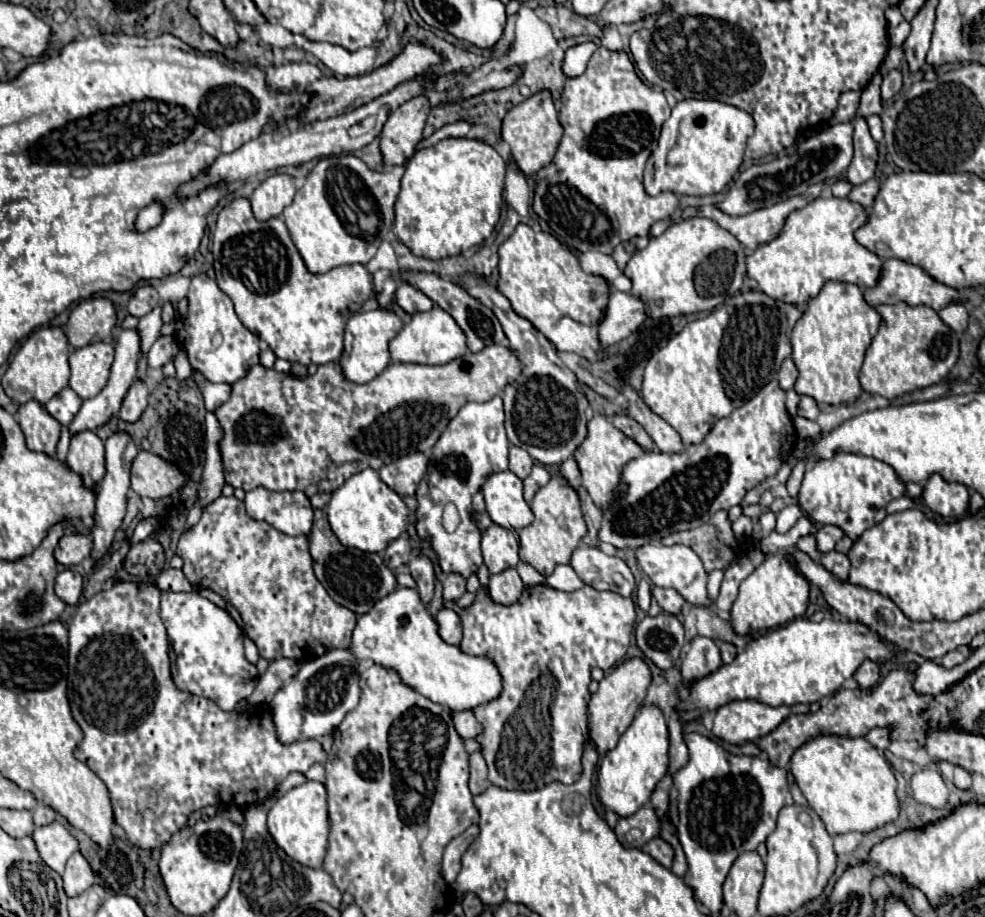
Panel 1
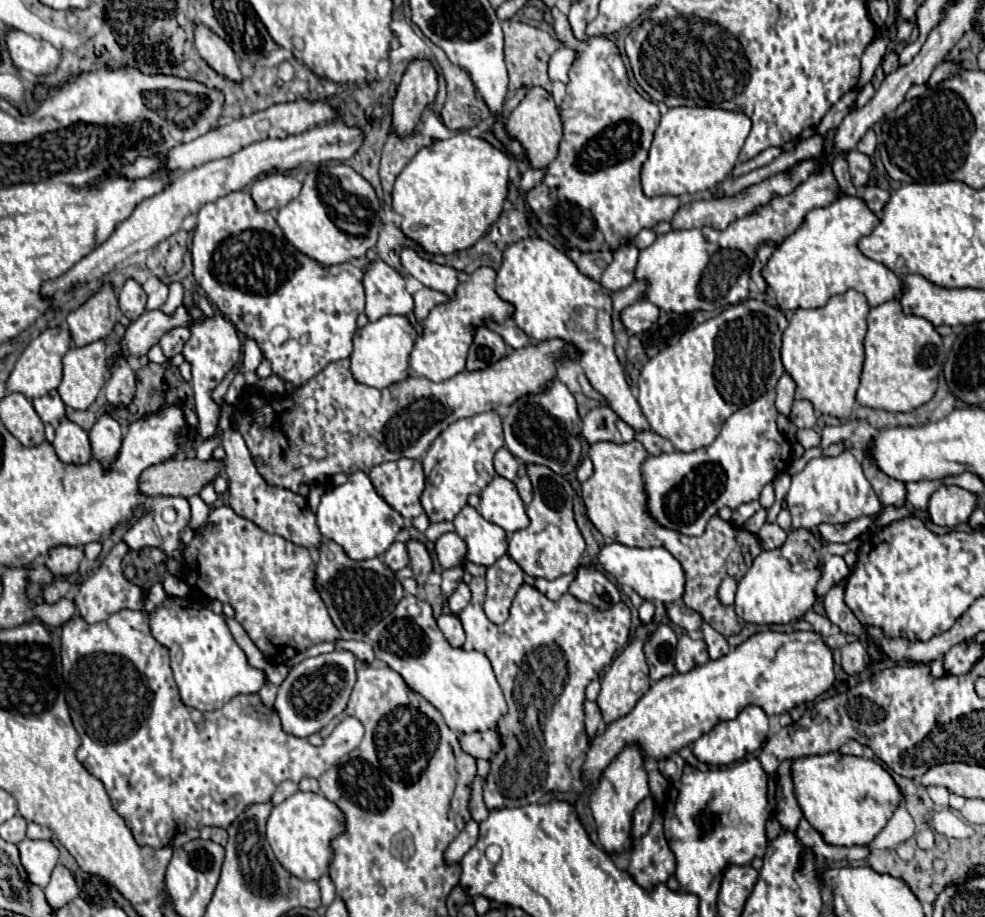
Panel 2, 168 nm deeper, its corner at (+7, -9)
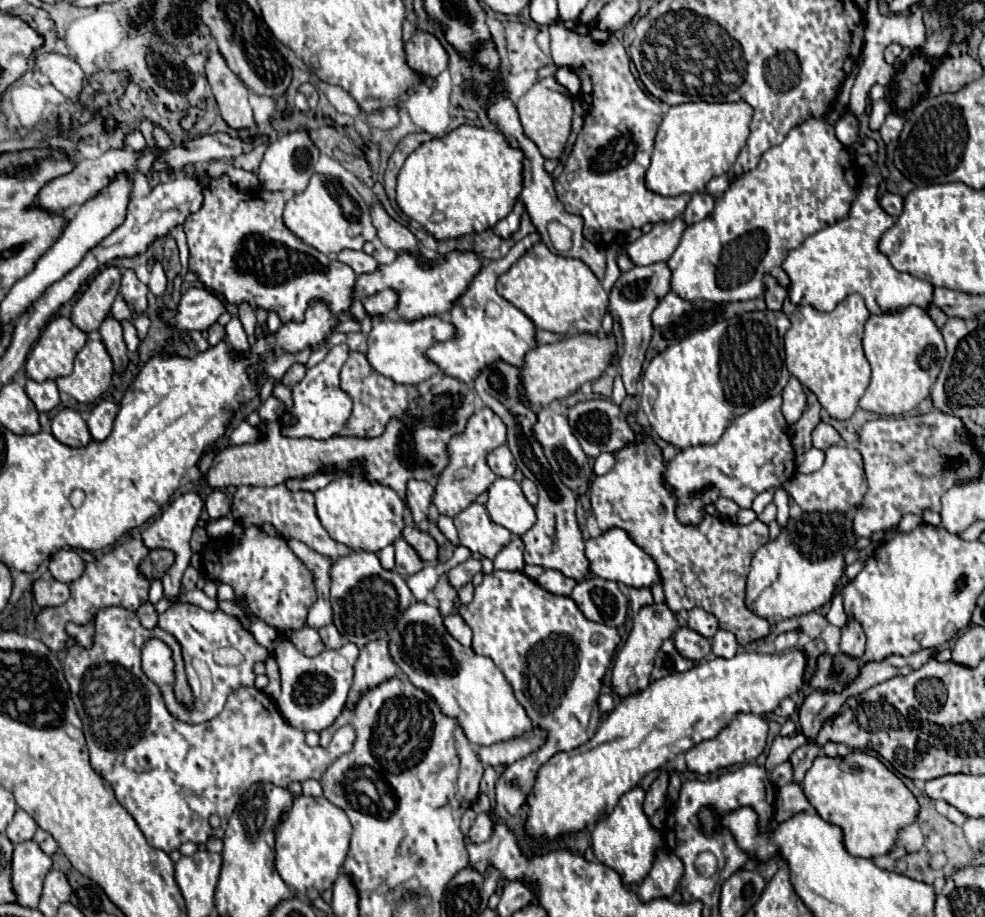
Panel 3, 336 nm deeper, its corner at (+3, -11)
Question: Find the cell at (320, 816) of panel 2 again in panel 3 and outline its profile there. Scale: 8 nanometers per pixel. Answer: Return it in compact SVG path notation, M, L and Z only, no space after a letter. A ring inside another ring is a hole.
M295 796L285 818L277 824L275 866L283 882L303 898L317 898L333 886L349 850L351 824L341 808L325 796Z

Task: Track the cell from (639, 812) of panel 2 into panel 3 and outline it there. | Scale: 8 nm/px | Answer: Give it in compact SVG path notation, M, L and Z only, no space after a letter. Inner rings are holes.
M663 772L653 784L651 788L647 790L645 794L645 804L643 804L643 810L645 810L645 816L651 818L665 802L665 792L667 792L667 780L669 780L669 772Z

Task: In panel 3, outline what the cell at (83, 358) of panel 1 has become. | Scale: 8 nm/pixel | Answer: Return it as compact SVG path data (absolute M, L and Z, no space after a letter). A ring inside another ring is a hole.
M89 338L77 352L75 368L69 376L57 378L59 392L73 396L81 404L97 402L109 388L113 376L113 362L105 344L99 338Z

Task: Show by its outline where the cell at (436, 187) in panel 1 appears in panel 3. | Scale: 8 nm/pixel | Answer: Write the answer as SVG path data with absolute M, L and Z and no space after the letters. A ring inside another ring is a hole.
M459 126L443 138L423 142L405 160L397 176L397 204L411 220L417 220L439 242L475 234L475 228L481 228L481 232L489 230L511 212L517 196L521 194L521 162L523 152L511 148L497 130Z

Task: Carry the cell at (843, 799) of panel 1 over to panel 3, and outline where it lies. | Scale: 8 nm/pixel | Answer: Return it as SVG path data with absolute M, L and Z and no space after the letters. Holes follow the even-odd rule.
M855 750L847 758L817 756L803 780L803 792L817 814L843 830L843 844L851 856L877 858L885 856L897 832L911 824L919 812L919 804L909 788L875 756Z

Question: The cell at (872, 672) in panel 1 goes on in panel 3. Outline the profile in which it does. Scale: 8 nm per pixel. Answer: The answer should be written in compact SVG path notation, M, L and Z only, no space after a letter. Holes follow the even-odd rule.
M849 618L845 628L843 628L843 636L841 636L841 652L847 656L863 656L865 654L865 634L859 626L857 620Z

